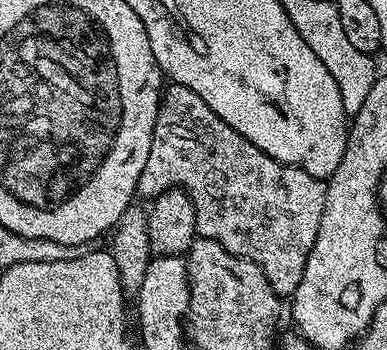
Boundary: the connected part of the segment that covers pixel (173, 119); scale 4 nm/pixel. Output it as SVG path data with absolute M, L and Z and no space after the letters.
M169 83L164 88L161 104L159 105L159 113L155 117L151 153L147 153L147 165L143 165L143 173L139 173L137 195L141 197L146 195L146 200L152 201L165 191L170 191L172 187L179 187L185 190L191 197L191 205L197 211L198 236L211 241L219 241L219 245L223 245L223 249L227 249L227 253L238 255L255 265L259 265L259 269L263 269L271 289L275 289L278 297L292 297L295 289L299 289L299 281L303 281L303 269L307 269L307 257L315 245L315 237L319 233L319 221L323 221L326 186L326 180L316 179L303 169L292 167L286 163L277 163L271 157L267 157L267 153L263 153L263 149L251 145L251 141L247 141L247 137L235 133L235 129L231 129L231 125L227 125L227 121L215 117L215 113L211 113L211 105L207 105L207 101L203 101L203 97L199 97L199 93L191 93L191 89L187 89L187 85Z

